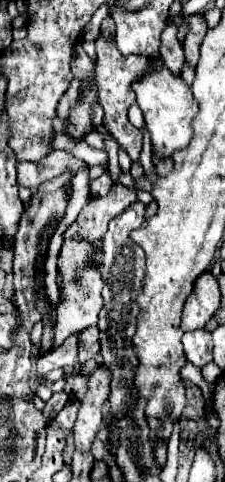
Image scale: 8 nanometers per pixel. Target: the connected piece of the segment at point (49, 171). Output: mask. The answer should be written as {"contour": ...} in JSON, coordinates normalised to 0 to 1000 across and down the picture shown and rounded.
{"contour":[[[236,313],[227,330],[191,330],[182,338],[129,338],[129,334],[84,338],[76,342],[76,380],[93,388],[156,392],[156,388],[191,384],[200,376],[271,363],[298,346],[316,346],[316,355],[333,363],[351,351],[378,351],[387,338],[369,338],[360,330],[342,330],[324,322],[316,322],[316,334],[298,334],[289,313]]]}

